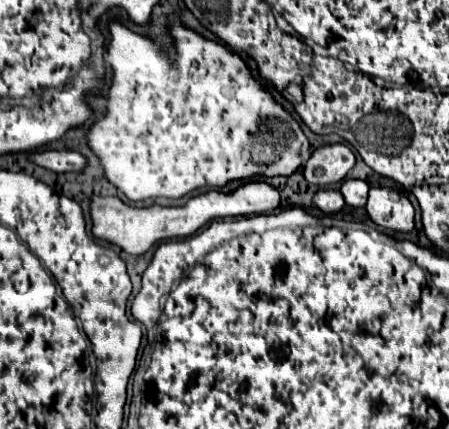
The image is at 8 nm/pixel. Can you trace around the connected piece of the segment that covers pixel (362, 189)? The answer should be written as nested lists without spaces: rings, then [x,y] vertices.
[[[346,179],[340,187],[340,193],[344,197],[344,203],[348,207],[364,207],[366,205],[366,197],[368,197],[368,183],[360,181],[360,179]]]

